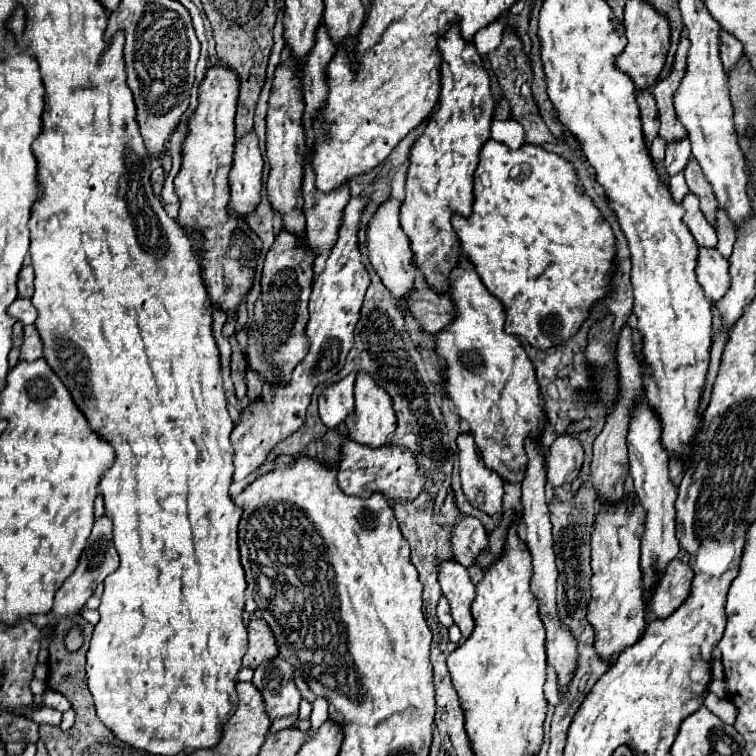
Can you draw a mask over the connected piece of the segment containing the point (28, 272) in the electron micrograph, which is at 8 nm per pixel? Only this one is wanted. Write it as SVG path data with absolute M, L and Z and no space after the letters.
M32 265L22 267L20 277L18 277L18 297L32 297L32 281L34 281L34 269Z

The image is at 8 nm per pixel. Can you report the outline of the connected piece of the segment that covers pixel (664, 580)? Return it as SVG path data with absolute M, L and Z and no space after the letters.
M674 559L666 567L666 573L658 579L656 589L652 591L652 597L648 601L648 609L656 617L668 617L670 613L674 613L690 595L692 577L694 571L690 569L690 565Z

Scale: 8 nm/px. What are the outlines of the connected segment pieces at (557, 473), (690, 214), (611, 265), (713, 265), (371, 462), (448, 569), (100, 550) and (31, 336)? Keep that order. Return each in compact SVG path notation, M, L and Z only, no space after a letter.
M560 435L550 445L550 455L546 461L548 481L554 487L566 485L578 477L584 463L584 449L582 443L572 435Z
M688 193L682 201L686 215L684 215L684 223L690 229L690 233L694 237L699 246L706 248L715 248L718 242L717 233L714 227L704 219L704 215L698 209L698 197L694 193Z
M494 139L486 141L486 145L482 147L482 153L480 153L478 169L474 173L474 207L472 207L472 215L470 217L454 215L452 225L454 225L454 231L456 231L458 239L460 239L464 255L474 265L474 269L480 275L482 283L506 307L506 331L510 335L526 337L526 341L532 343L536 349L550 349L550 347L566 343L566 339L572 339L578 333L578 327L582 327L582 323L588 319L592 307L612 293L610 279L616 273L616 263L614 263L614 259L616 259L616 237L614 237L610 225L606 223L606 219L602 217L602 213L592 203L592 199L584 193L584 187L582 187L580 179L576 177L576 171L572 167L572 163L568 159L552 153L552 151L546 151L546 149L538 147L538 145L528 143L522 149L514 151L514 149L506 147L504 143L498 143Z
M700 249L696 273L698 283L712 303L718 303L718 299L722 299L730 289L728 259L724 259L716 249Z
M344 439L340 447L340 463L338 463L338 483L346 495L370 497L372 493L382 493L390 507L396 503L406 503L416 499L426 485L426 473L418 467L412 451L402 445L386 443L382 447L366 447L352 439Z
M452 559L444 561L440 565L438 583L442 587L442 595L450 603L452 617L454 617L462 637L466 639L472 633L472 629L474 629L470 605L472 605L474 595L476 595L474 583L470 581L470 575L468 575L466 567L462 567L460 563L454 563Z
M102 515L100 519L94 521L94 529L92 529L92 535L88 537L88 545L80 557L80 565L76 567L76 571L64 581L64 585L58 589L56 593L56 599L54 599L54 617L60 619L60 617L66 617L66 615L72 615L76 611L80 611L86 603L86 599L94 593L96 585L102 583L110 573L114 573L114 569L120 565L120 559L118 559L118 551L114 547L114 535L112 535L112 521Z
M26 325L24 327L24 343L22 343L22 359L24 361L34 361L42 355L42 339L36 331L36 325Z

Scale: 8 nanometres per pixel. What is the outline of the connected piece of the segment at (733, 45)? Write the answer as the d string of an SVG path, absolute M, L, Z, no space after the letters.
M720 31L720 59L724 65L724 71L730 71L730 67L742 57L742 43L732 37L726 31Z

